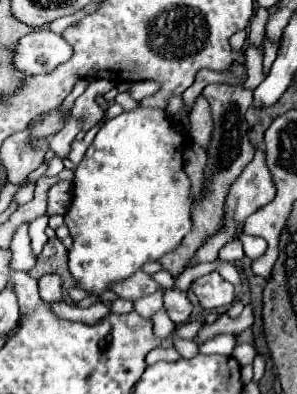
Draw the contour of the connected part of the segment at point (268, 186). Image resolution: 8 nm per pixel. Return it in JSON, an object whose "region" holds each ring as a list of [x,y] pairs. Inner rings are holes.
{"region":[[[257,148],[255,158],[251,160],[249,166],[245,166],[243,174],[237,178],[237,182],[231,186],[231,190],[229,190],[229,194],[227,194],[227,212],[225,212],[225,218],[223,218],[223,228],[221,228],[215,236],[211,236],[211,240],[205,240],[205,242],[201,244],[199,252],[195,252],[195,258],[191,258],[191,264],[187,264],[187,268],[189,268],[189,266],[197,266],[197,264],[201,264],[201,262],[213,262],[213,260],[217,260],[219,248],[223,248],[223,246],[229,244],[231,240],[239,238],[245,218],[251,216],[251,214],[253,214],[255,210],[259,210],[261,206],[265,206],[267,202],[271,202],[273,196],[275,196],[275,184],[273,184],[273,180],[271,180],[269,168],[267,168],[267,164],[265,164],[265,154],[263,154],[261,148]]]}

